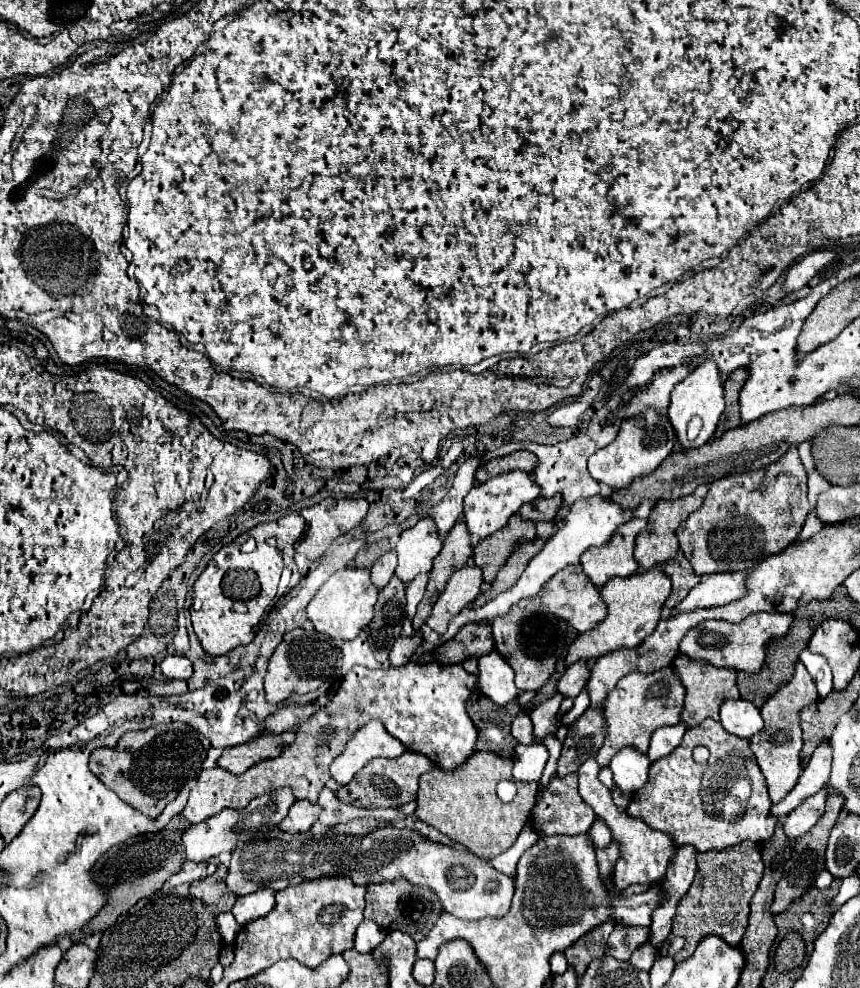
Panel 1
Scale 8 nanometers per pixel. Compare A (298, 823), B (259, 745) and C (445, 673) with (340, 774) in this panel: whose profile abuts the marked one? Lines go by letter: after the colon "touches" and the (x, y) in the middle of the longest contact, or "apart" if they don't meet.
A: apart
B: apart
C: touches (361, 727)

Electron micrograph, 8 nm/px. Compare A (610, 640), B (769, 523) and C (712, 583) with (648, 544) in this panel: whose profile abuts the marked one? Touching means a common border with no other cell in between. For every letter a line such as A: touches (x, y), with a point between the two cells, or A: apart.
A: touches (647, 569)
B: touches (683, 522)
C: apart

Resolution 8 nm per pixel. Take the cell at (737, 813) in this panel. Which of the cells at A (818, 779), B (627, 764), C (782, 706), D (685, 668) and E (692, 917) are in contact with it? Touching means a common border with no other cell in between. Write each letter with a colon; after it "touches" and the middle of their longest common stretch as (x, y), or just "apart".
A: touches (773, 815)
B: touches (645, 782)
C: touches (760, 772)
D: touches (702, 721)
E: touches (730, 845)

